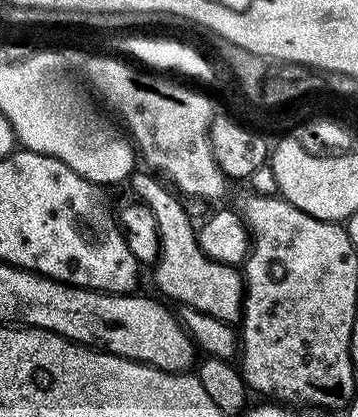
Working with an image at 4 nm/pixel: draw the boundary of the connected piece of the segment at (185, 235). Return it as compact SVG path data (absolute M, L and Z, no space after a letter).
M145 173L131 174L128 187L130 186L131 192L138 197L135 199L150 209L152 216L156 216L156 228L160 232L160 252L152 270L154 270L154 282L158 285L157 293L163 299L175 298L182 306L191 306L200 312L208 312L208 316L216 316L216 320L237 323L242 317L243 275L235 267L212 260L202 251L195 223L190 223L190 218L182 207L183 199L169 185L159 181L153 173Z

